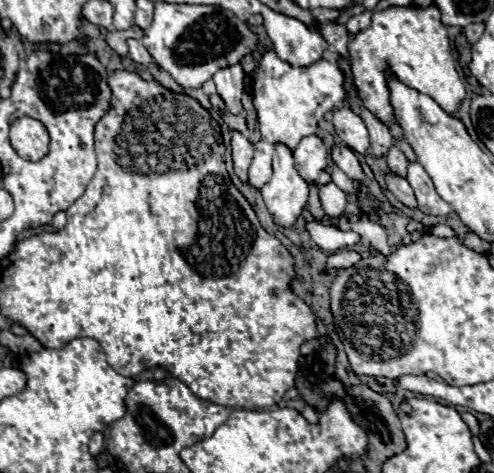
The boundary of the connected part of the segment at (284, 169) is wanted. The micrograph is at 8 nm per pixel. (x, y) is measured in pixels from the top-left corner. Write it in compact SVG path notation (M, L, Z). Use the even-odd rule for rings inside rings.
M278 145L274 157L274 175L260 189L274 223L292 229L308 205L308 191L310 185L300 177L300 173L296 173L292 151L284 149L284 145Z

